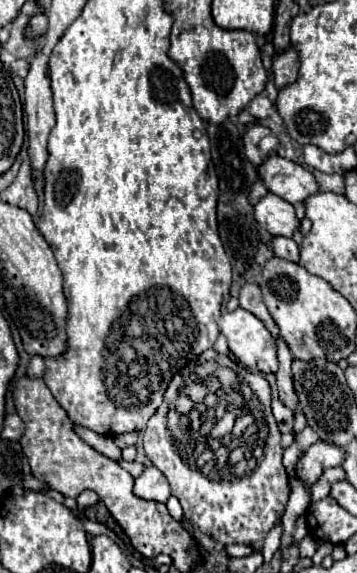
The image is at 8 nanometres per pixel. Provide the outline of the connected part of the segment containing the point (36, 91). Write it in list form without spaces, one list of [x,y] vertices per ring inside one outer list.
[[[41,50],[33,54],[31,58],[31,68],[25,78],[25,114],[27,114],[27,128],[29,128],[29,156],[31,156],[31,166],[33,166],[33,176],[35,176],[35,190],[41,192],[41,170],[47,162],[47,138],[51,128],[55,126],[55,112],[53,112],[53,102],[51,102],[51,88],[49,88],[49,56],[43,54]]]

